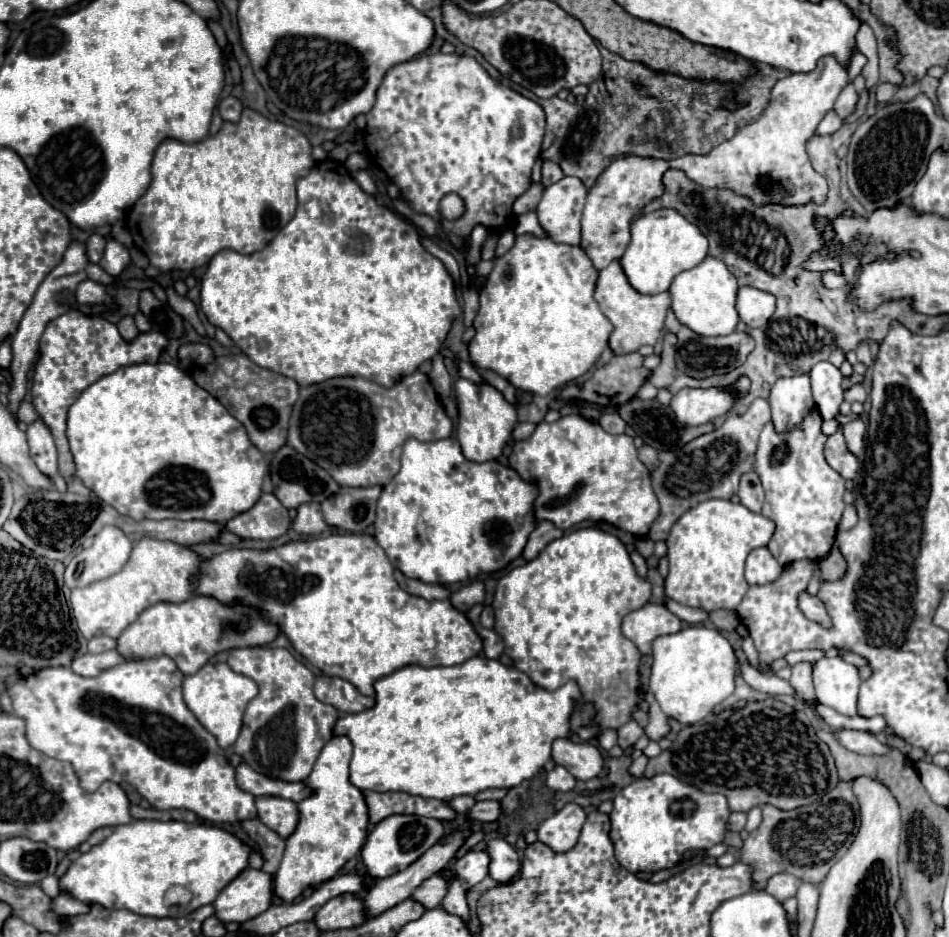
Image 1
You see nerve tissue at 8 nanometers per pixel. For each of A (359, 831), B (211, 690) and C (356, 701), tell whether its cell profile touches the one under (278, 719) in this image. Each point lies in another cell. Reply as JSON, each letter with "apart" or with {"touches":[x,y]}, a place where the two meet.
{"A":{"touches":[317,756]},"B":{"touches":[248,703]},"C":{"touches":[321,700]}}

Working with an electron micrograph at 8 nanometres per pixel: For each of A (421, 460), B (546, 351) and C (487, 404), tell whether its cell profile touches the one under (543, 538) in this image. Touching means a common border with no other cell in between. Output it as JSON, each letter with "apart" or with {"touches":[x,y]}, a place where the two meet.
{"A":{"touches":[527,540]},"B":"apart","C":"apart"}

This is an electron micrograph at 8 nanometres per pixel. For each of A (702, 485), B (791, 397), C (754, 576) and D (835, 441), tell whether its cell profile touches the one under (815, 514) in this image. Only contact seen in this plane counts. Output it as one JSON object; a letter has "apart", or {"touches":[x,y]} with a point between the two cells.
{"A":{"touches":[757,444]},"B":{"touches":[790,427]},"C":{"touches":[774,557]},"D":{"touches":[828,462]}}

